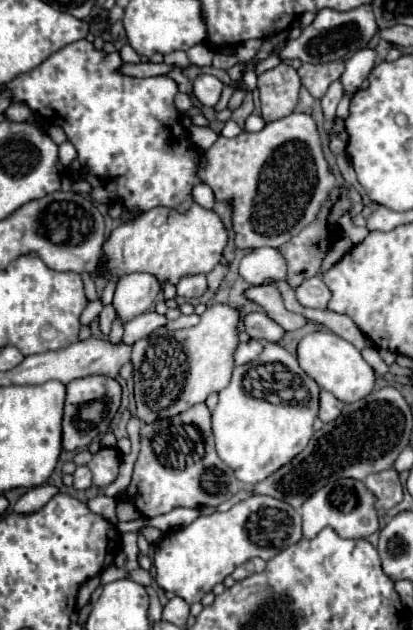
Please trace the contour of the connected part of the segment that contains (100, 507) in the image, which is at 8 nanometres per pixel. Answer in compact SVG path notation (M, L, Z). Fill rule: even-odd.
M98 495L98 497L94 497L94 499L88 501L88 507L90 507L94 513L106 517L110 523L116 523L115 498L106 497L106 495Z

